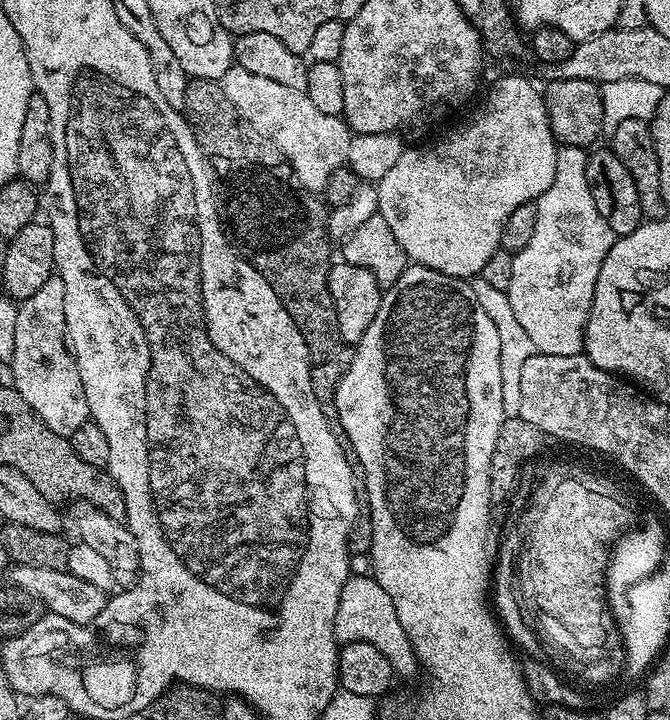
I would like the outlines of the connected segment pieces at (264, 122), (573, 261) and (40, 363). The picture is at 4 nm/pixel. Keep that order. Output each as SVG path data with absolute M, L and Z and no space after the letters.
M235 63L218 83L226 98L230 98L230 106L234 106L240 116L247 116L262 135L276 143L307 192L323 193L331 175L345 167L353 133L341 117L321 114L304 90L290 90L290 86L282 86L282 82L250 74L250 70L242 70L242 66Z
M557 147L554 182L535 201L538 222L534 226L534 235L524 249L512 258L514 274L510 274L507 290L510 306L541 356L578 356L584 352L584 328L588 325L588 311L594 298L594 286L598 282L598 270L602 270L602 262L618 238L610 226L606 226L602 214L598 214L594 198L590 198L590 186L586 186L587 161L583 148Z
M58 274L46 278L42 287L34 290L30 298L19 301L15 323L15 341L11 387L54 430L54 434L71 437L78 426L90 418L82 374L78 374L76 358L68 346L66 326L66 286Z

